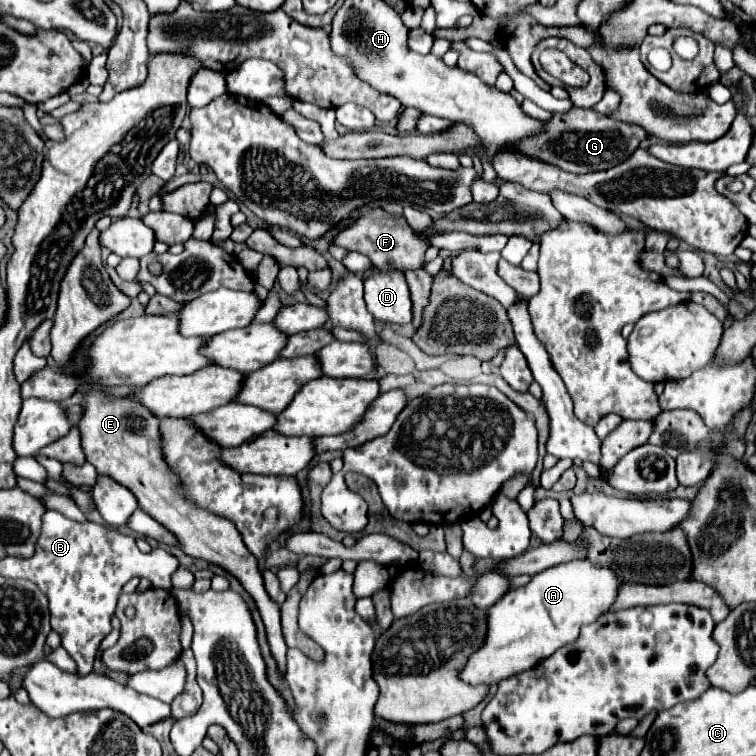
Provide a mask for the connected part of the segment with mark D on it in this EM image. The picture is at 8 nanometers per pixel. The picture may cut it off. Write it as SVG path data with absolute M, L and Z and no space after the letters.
M399 269L377 271L365 277L365 303L381 323L411 323L411 299L405 275Z

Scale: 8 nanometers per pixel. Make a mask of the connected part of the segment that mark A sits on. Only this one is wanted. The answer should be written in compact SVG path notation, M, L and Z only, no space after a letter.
M583 559L567 565L555 565L537 573L529 585L511 589L503 601L495 603L487 611L487 641L469 657L465 671L461 673L463 681L469 685L495 685L501 679L535 667L563 645L577 641L583 625L595 623L611 609L621 583L623 581L611 569L595 567L589 559Z

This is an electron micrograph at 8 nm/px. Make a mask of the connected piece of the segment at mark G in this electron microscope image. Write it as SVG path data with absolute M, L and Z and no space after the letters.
M573 107L567 113L555 113L553 119L547 121L547 133L541 133L539 137L529 137L515 147L531 157L539 157L541 161L557 165L569 173L581 175L611 169L623 163L639 147L643 137L647 137L647 131L639 125L615 121L591 109Z

